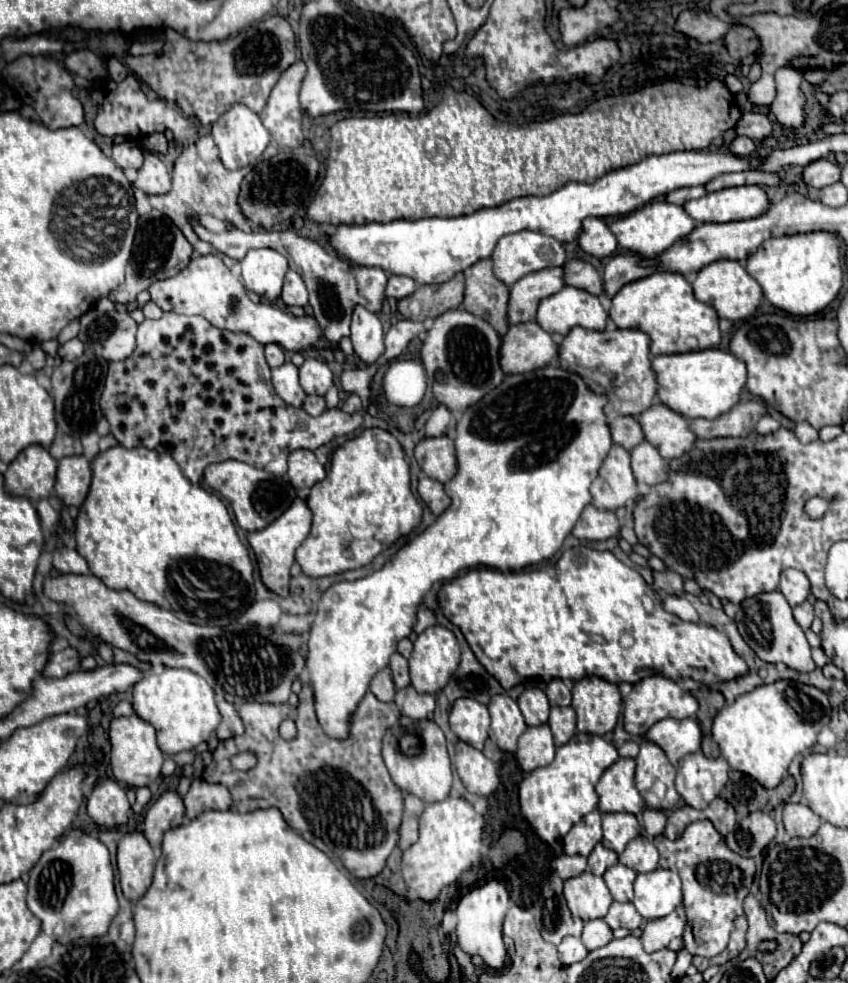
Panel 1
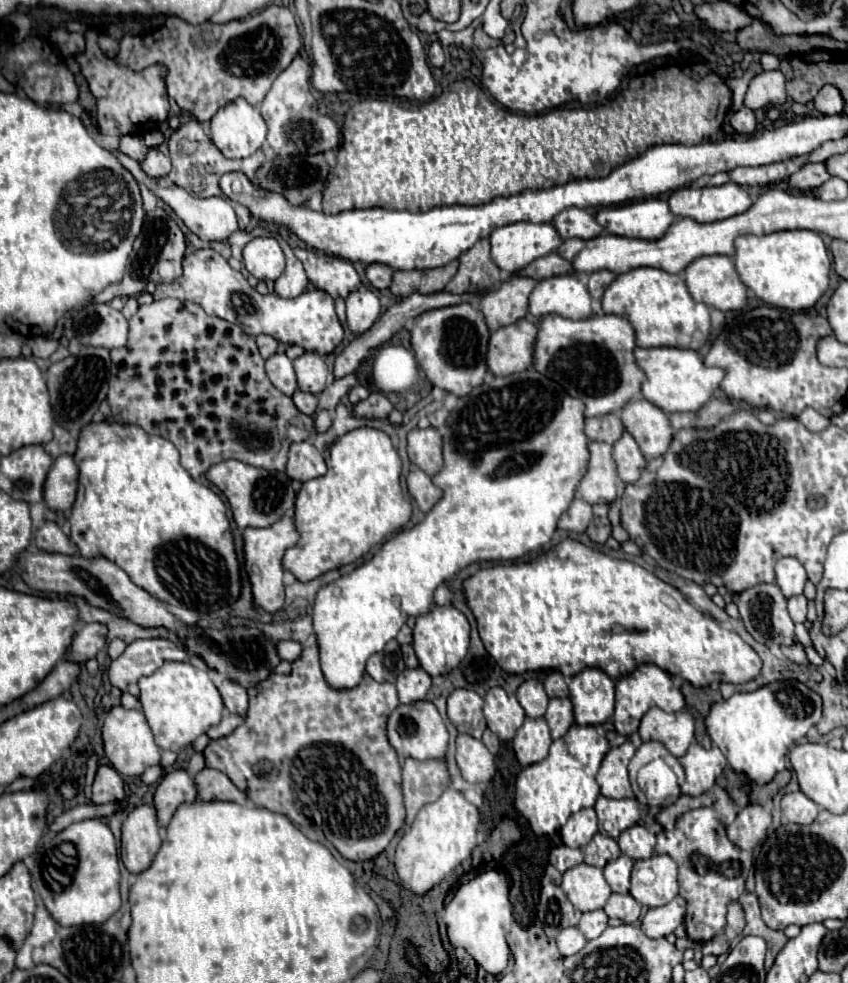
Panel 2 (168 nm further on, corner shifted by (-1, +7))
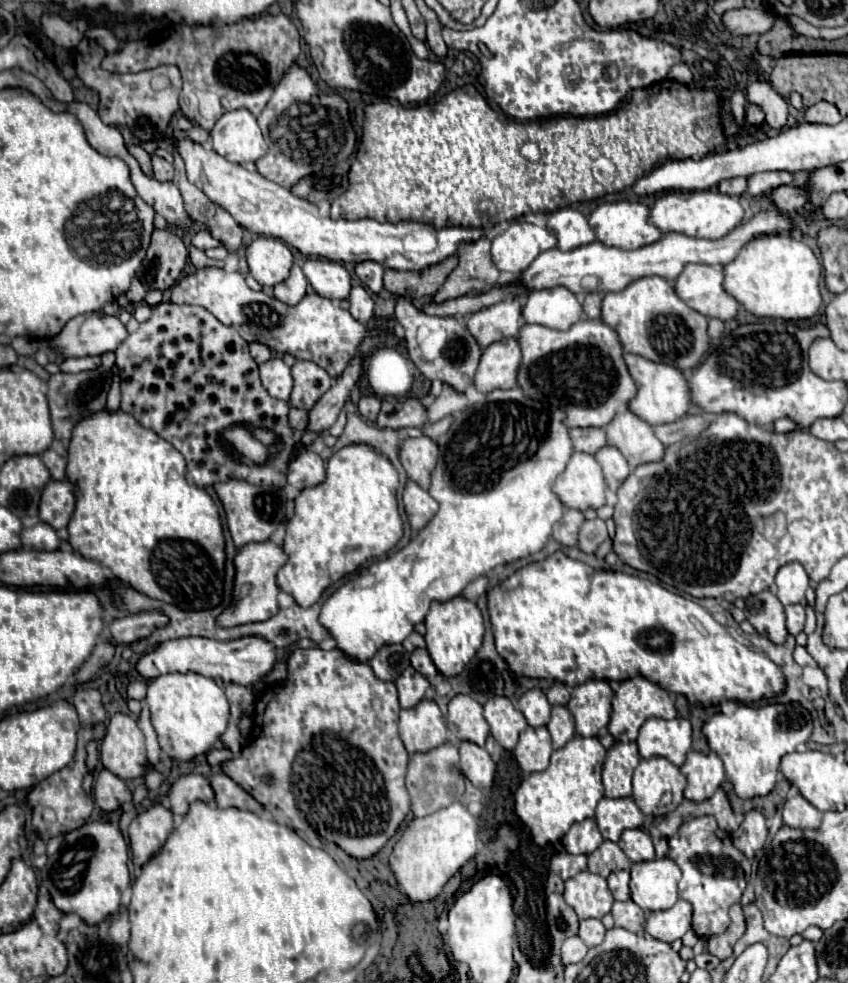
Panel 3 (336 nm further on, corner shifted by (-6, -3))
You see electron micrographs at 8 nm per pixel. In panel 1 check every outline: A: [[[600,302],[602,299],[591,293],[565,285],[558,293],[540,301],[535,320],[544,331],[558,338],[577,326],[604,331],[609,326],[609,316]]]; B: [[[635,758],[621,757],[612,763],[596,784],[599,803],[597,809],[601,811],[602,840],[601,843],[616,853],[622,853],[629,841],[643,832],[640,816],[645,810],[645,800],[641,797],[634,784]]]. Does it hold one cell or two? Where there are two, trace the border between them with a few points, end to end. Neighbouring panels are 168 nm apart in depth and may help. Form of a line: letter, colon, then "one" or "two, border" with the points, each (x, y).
A: one
B: two, border (601, 813), (624, 811), (631, 812), (639, 817)

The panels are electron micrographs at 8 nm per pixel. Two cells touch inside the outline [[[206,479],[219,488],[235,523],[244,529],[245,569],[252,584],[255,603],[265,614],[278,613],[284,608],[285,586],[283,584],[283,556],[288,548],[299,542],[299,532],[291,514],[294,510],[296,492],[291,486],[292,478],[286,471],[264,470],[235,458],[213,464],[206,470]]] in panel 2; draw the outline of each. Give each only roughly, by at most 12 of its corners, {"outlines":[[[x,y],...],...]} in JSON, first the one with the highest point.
{"outlines":[[[232,458],[205,476],[240,529],[271,526],[294,510],[286,471]],[[293,517],[243,531],[245,569],[265,614],[284,608]]]}

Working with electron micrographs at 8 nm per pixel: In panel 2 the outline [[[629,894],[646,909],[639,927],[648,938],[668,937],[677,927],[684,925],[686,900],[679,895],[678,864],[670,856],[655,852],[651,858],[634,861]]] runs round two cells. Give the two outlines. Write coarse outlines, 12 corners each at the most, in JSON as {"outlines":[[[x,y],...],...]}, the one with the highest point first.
{"outlines":[[[634,861],[629,894],[644,909],[679,895],[678,864]],[[686,900],[646,908],[639,927],[648,938],[684,925]]]}

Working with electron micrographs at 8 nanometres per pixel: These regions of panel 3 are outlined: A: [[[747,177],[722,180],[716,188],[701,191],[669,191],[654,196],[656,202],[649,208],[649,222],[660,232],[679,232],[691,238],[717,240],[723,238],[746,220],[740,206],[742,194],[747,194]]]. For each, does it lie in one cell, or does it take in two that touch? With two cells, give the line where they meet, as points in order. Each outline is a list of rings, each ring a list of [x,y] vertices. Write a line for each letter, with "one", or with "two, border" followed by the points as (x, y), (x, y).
A: two, border (715, 189), (721, 193), (727, 193), (740, 198)

